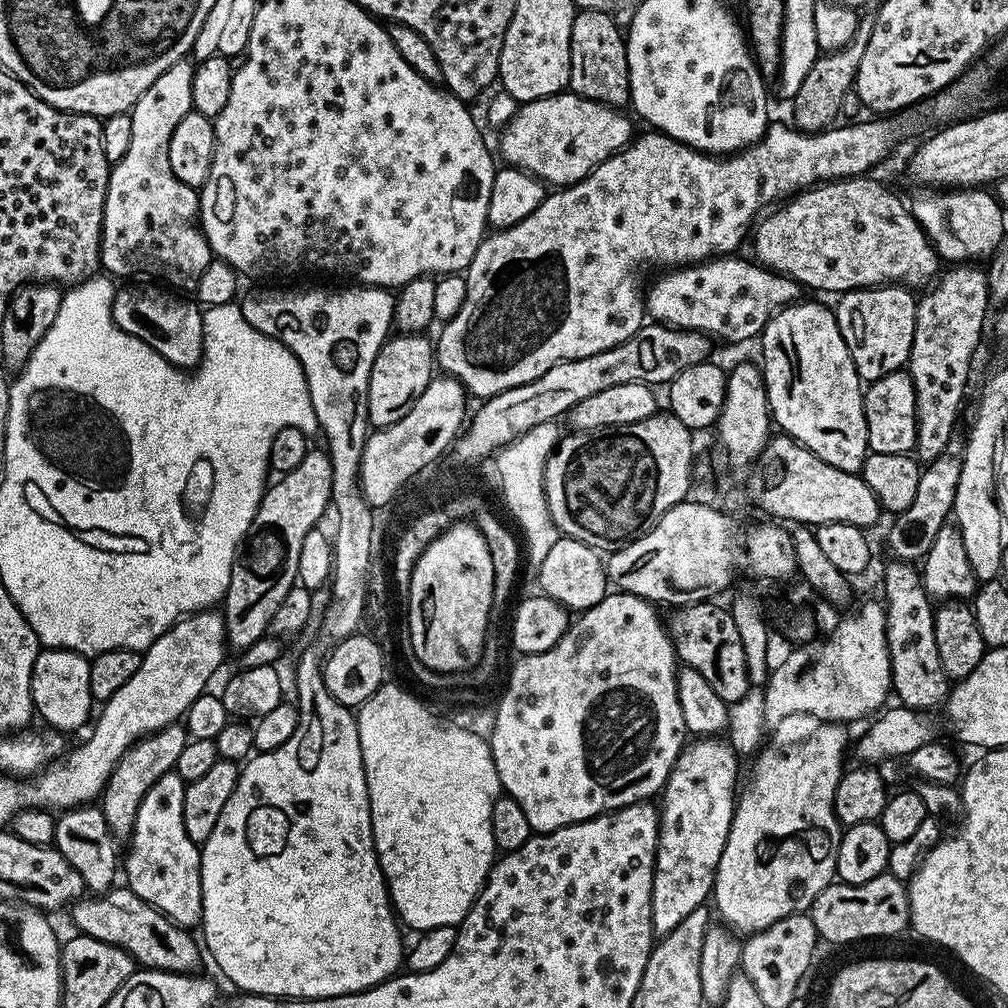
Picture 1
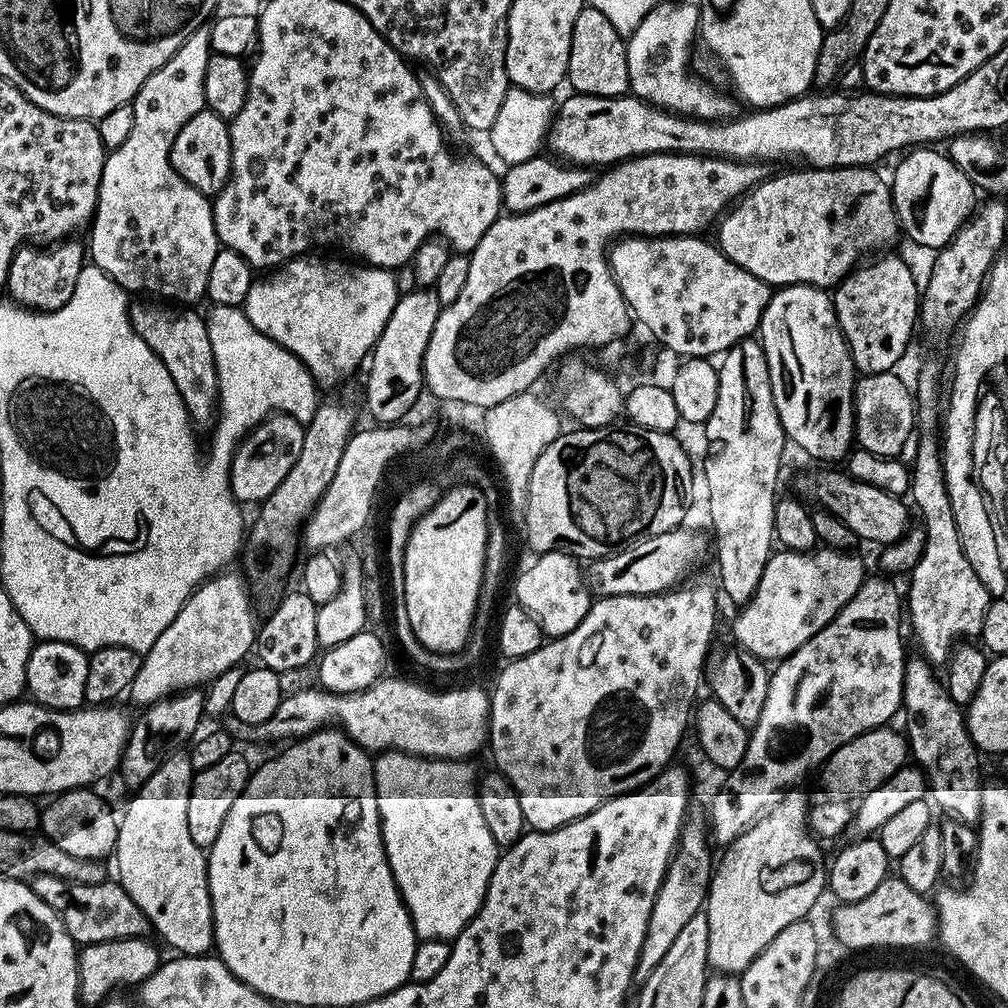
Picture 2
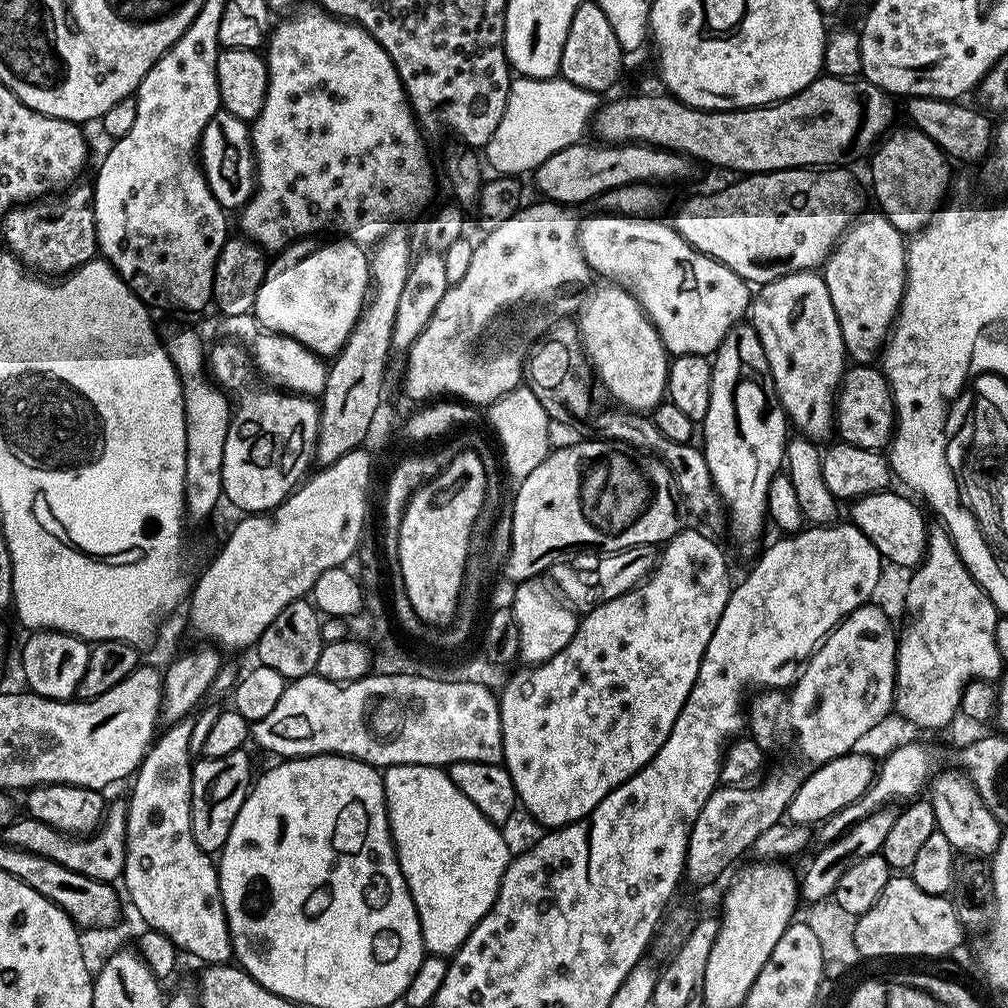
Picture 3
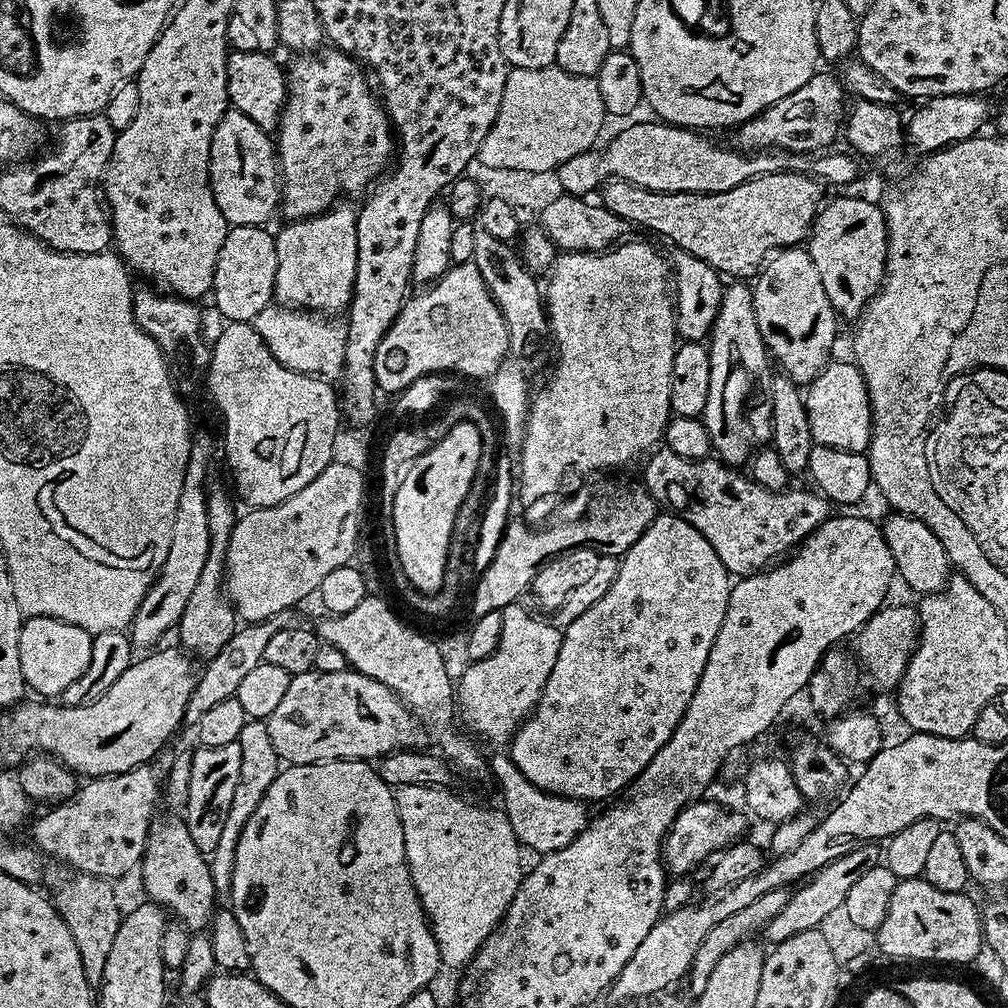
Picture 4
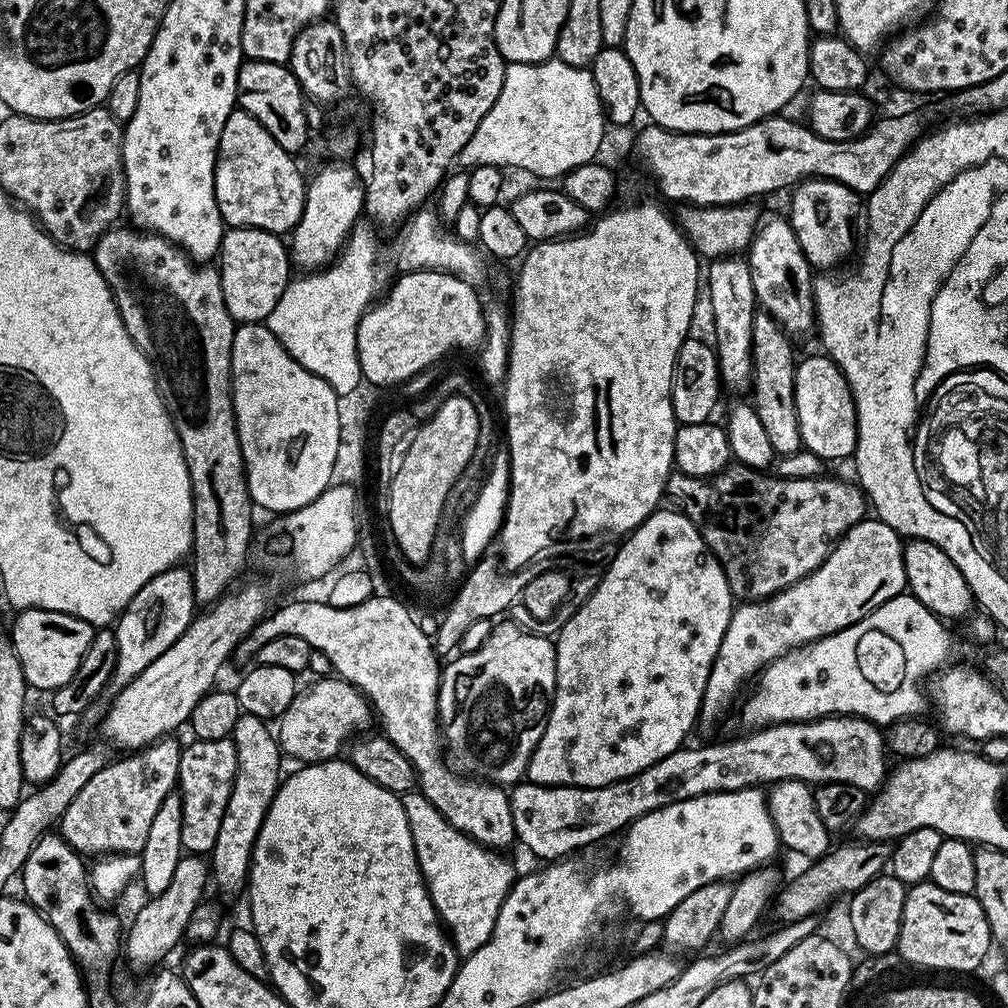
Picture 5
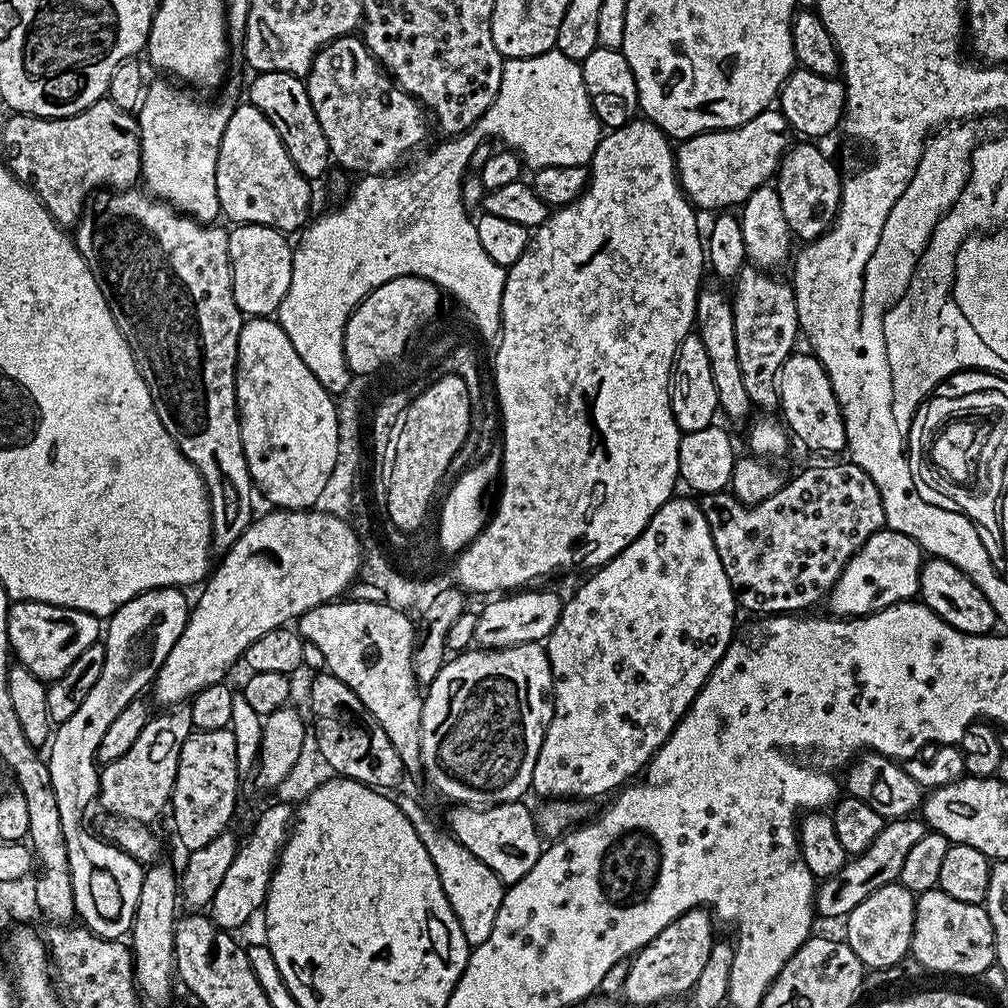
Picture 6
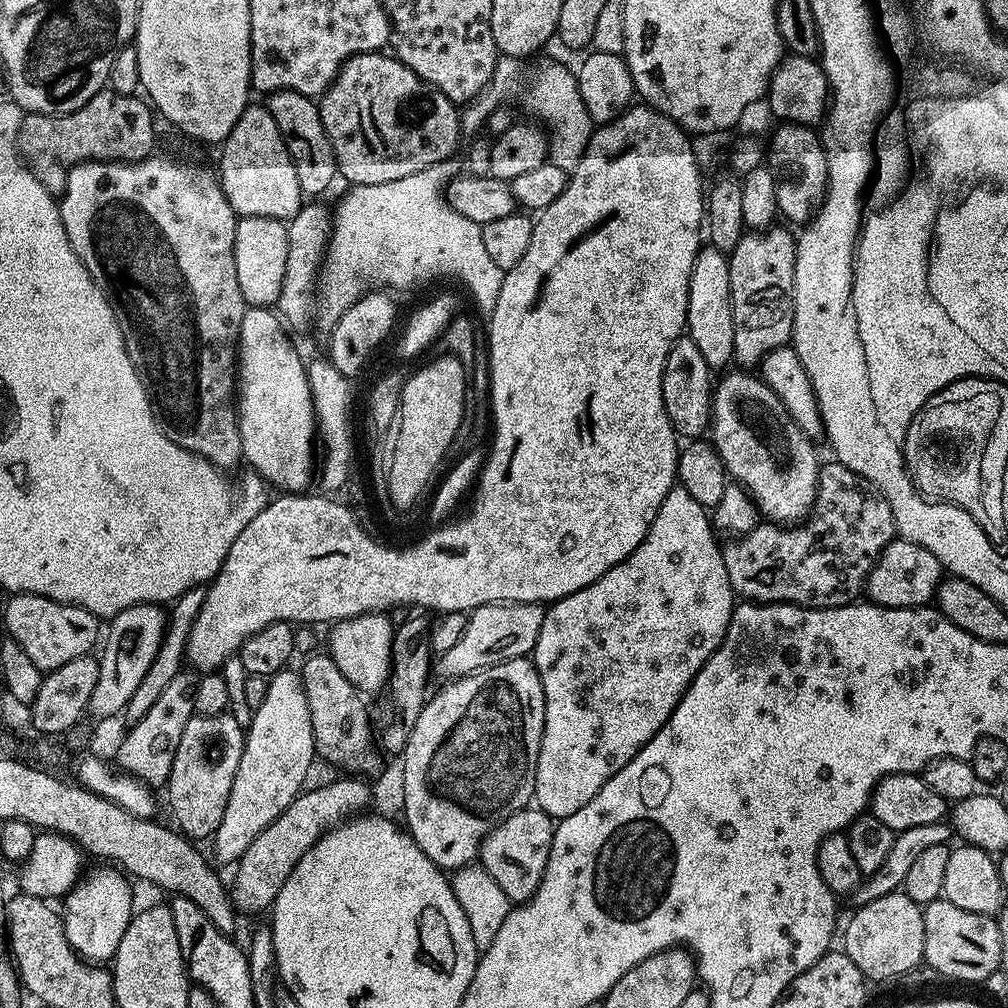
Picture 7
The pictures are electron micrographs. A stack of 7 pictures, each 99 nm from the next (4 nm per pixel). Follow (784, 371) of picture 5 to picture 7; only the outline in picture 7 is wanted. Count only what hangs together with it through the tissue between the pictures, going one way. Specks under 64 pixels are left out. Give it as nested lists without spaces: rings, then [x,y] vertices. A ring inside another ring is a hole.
[[[776,227],[745,231],[728,256],[730,302],[734,314],[734,360],[744,370],[755,369],[766,354],[785,347],[792,338],[797,237],[791,236],[787,227]]]

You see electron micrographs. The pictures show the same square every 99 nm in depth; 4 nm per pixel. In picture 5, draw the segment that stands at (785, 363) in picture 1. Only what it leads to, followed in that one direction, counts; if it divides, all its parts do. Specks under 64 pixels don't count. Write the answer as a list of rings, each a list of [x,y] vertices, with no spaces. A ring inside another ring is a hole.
[[[765,219],[756,229],[746,252],[746,261],[753,276],[757,305],[780,323],[789,334],[813,331],[816,303],[812,297],[814,269],[802,254],[798,238],[787,219]]]

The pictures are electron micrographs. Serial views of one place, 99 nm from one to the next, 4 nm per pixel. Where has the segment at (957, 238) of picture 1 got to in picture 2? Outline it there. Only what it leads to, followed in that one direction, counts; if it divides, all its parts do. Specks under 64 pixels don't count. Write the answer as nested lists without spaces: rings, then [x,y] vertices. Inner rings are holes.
[[[916,146],[899,157],[900,165],[890,175],[892,205],[901,233],[924,248],[945,248],[978,207],[978,189],[951,157],[932,146]]]

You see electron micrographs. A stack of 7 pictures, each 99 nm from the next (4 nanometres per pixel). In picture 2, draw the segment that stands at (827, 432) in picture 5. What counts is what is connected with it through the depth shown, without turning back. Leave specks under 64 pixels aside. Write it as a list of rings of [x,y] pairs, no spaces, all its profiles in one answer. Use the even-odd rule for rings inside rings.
[[[895,371],[870,372],[856,381],[856,391],[852,393],[852,415],[856,418],[855,443],[863,451],[879,456],[901,455],[904,447],[909,447],[916,426],[916,401],[913,389],[896,376]]]

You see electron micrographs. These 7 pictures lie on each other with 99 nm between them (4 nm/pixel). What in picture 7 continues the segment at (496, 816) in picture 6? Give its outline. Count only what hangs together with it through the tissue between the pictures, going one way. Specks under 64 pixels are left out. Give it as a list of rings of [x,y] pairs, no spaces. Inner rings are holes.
[[[529,806],[506,818],[480,844],[479,863],[502,886],[502,894],[513,904],[524,904],[538,890],[550,858],[556,824],[541,808]]]

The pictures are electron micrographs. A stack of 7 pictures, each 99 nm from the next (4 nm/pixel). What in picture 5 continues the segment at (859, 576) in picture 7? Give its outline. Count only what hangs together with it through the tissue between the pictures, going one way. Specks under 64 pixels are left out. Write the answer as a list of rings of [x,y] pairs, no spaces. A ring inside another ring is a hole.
[[[732,462],[713,476],[691,476],[673,470],[664,487],[665,497],[669,501],[672,499],[671,507],[694,522],[706,546],[720,561],[728,579],[728,588],[740,602],[764,600],[806,578],[806,574],[818,570],[836,541],[846,530],[850,530],[850,526],[866,516],[866,497],[859,483],[835,480],[827,474],[797,480],[769,476],[761,474],[757,469],[747,468],[744,464]]]

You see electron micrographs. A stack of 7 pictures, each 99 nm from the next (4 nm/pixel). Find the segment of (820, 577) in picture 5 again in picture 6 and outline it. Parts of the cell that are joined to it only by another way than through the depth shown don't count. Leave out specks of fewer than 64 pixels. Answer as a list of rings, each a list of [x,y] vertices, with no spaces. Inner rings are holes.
[[[887,526],[880,529],[846,562],[836,585],[826,597],[827,611],[836,618],[868,616],[892,604],[911,601],[920,590],[920,568],[926,559],[920,543]]]

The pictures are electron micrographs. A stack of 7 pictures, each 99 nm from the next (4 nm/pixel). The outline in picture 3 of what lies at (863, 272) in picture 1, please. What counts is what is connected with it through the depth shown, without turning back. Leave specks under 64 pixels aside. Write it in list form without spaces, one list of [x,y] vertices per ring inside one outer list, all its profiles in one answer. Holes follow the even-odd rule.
[[[809,166],[807,168],[787,168],[786,170],[778,170],[777,172],[753,172],[745,175],[737,182],[733,188],[720,188],[717,192],[712,192],[709,196],[692,196],[676,213],[670,217],[672,229],[678,234],[682,234],[682,238],[686,238],[686,242],[690,242],[690,246],[694,246],[694,250],[698,250],[702,254],[706,254],[710,258],[714,258],[718,262],[722,262],[722,266],[730,266],[730,270],[734,270],[734,274],[738,274],[744,280],[748,281],[752,286],[763,286],[774,282],[783,276],[789,276],[791,272],[807,272],[816,270],[827,260],[828,255],[832,253],[844,231],[848,225],[852,223],[853,214],[861,211],[860,192],[856,189],[856,180],[847,172],[844,166]]]

